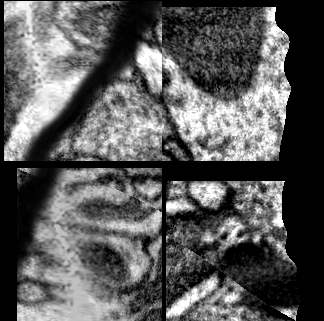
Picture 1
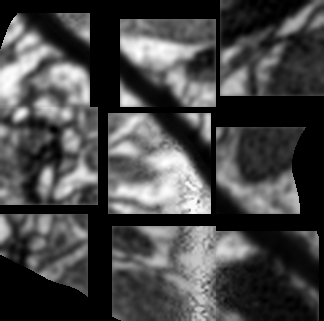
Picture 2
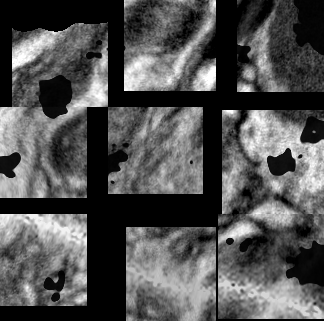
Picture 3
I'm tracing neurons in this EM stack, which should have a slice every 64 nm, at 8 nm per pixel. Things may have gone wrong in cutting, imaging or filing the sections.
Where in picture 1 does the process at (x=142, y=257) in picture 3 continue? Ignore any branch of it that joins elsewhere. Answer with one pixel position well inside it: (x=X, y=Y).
(x=99, y=207)

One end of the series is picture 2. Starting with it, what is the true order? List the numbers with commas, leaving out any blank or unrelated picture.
2, 1, 3

